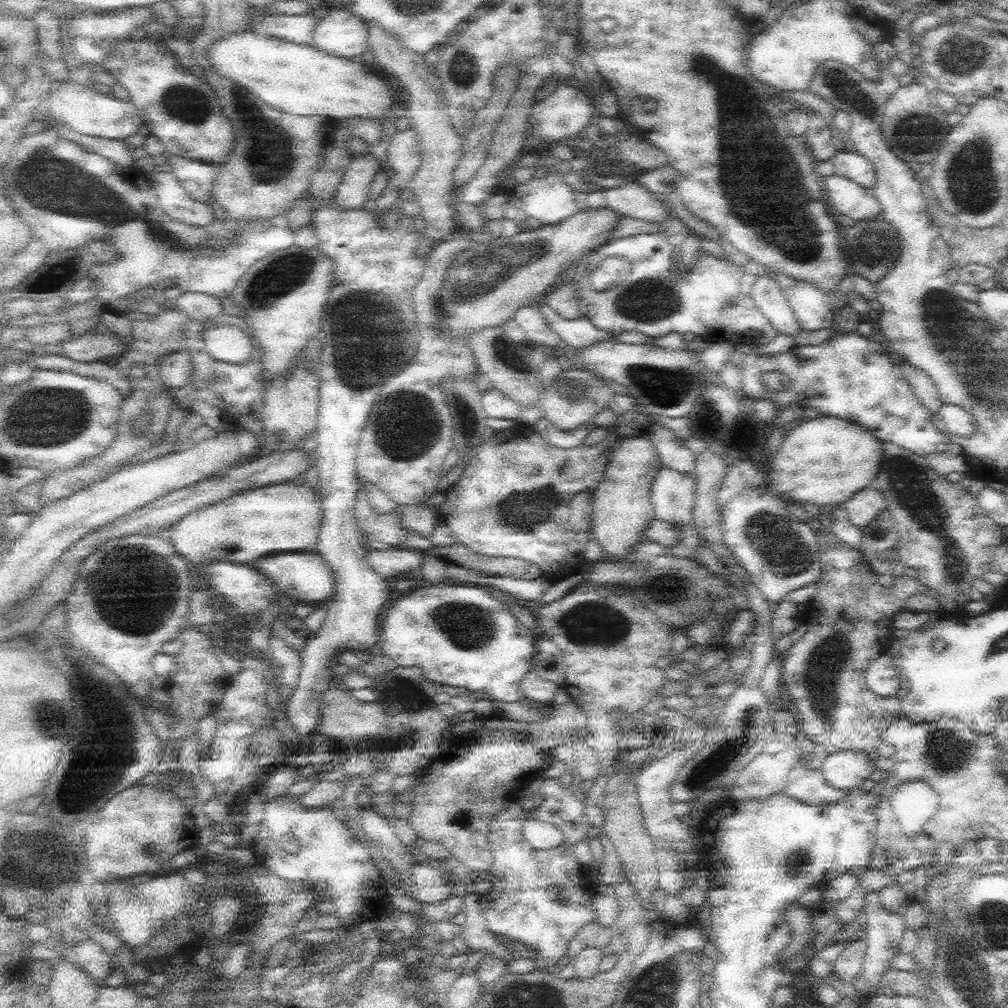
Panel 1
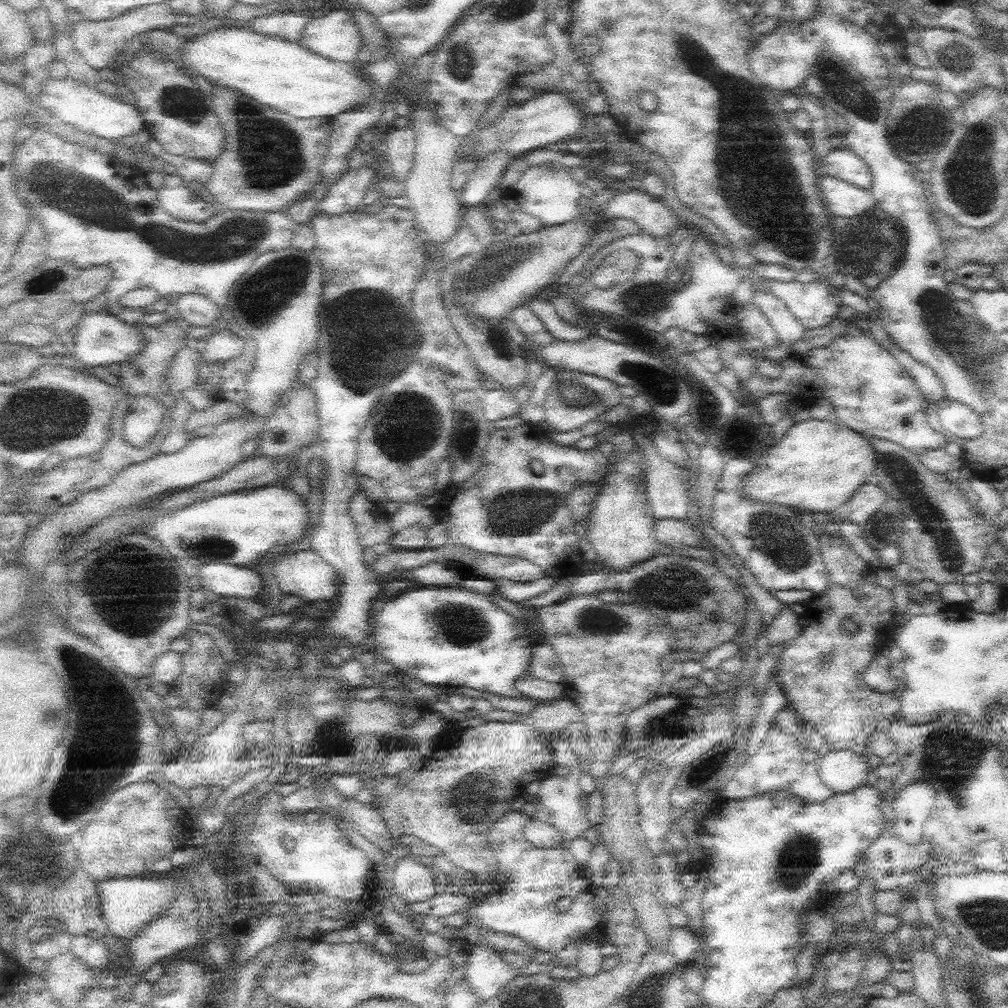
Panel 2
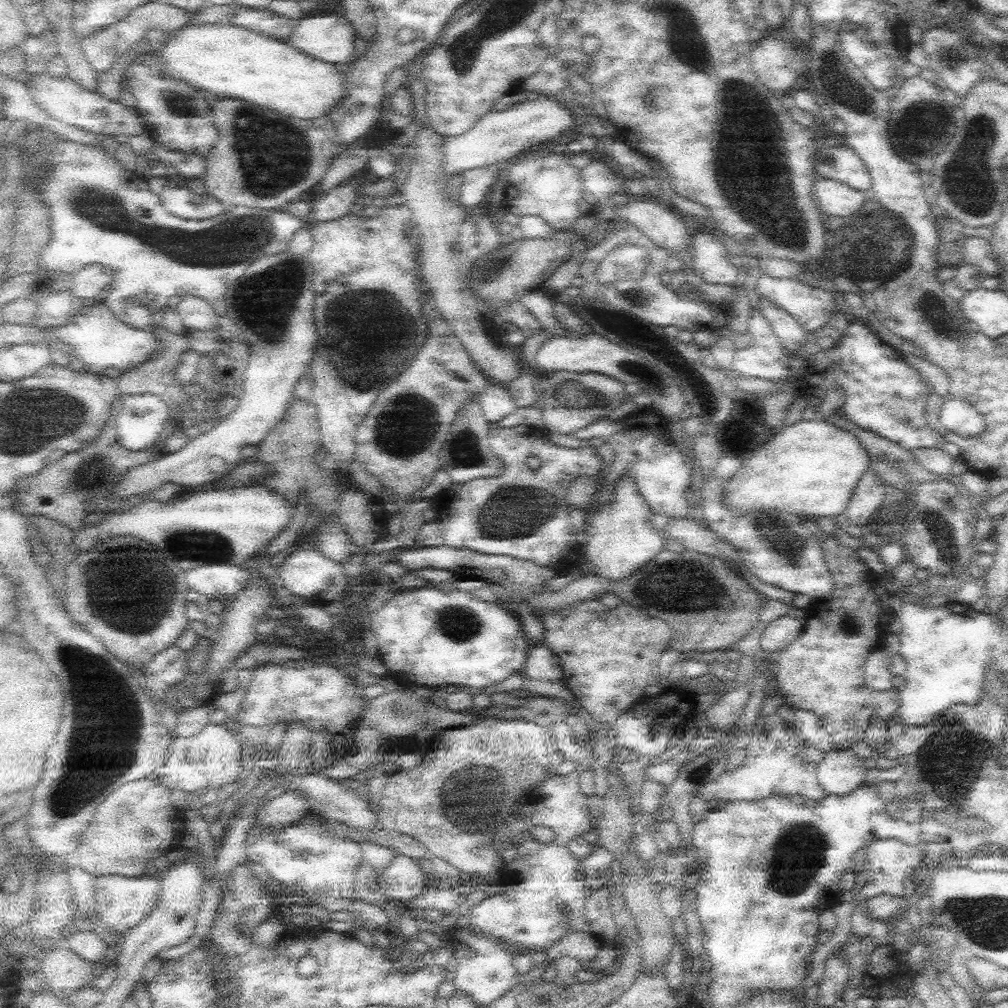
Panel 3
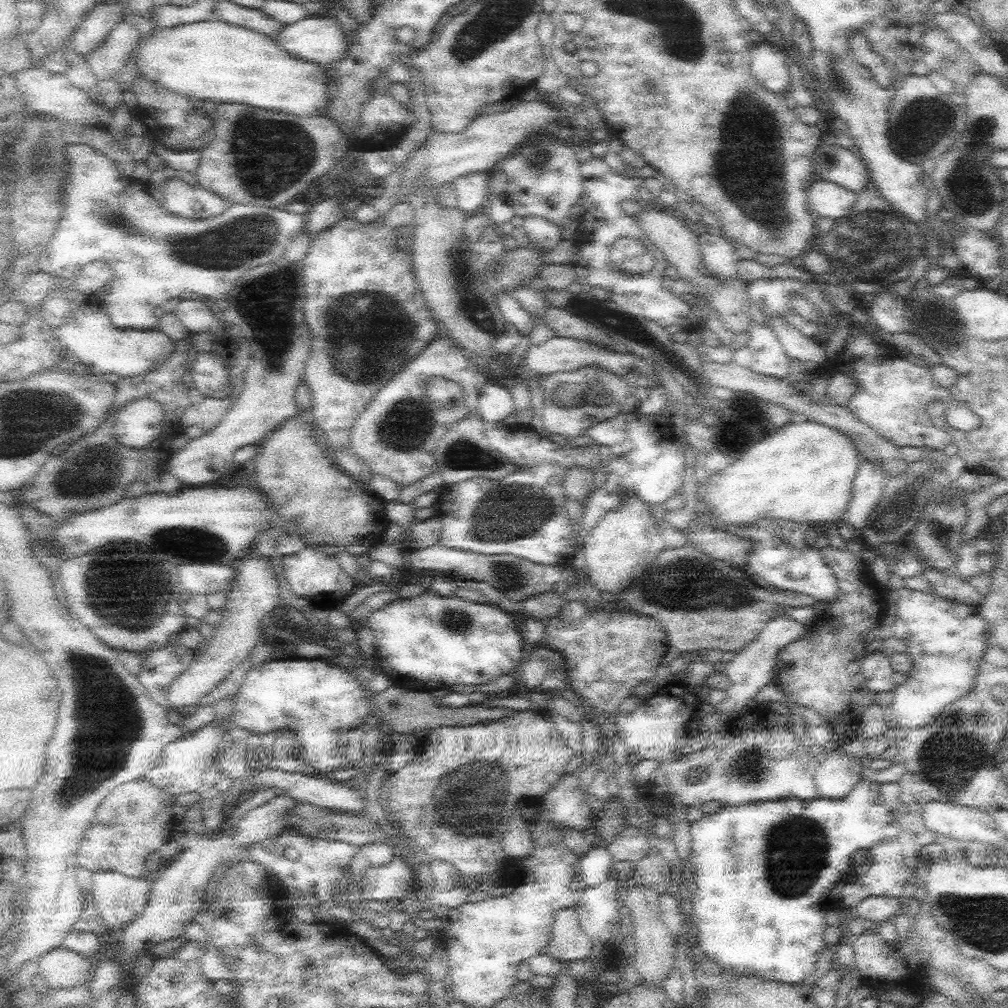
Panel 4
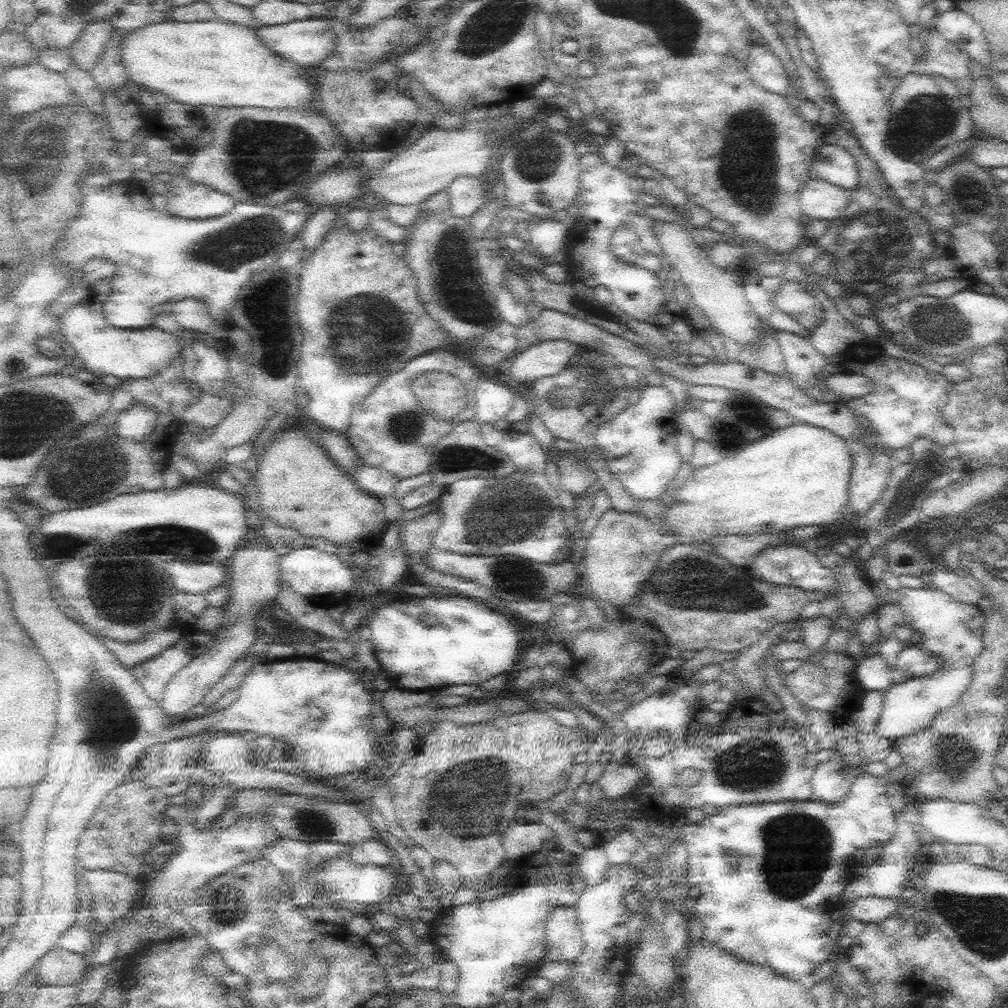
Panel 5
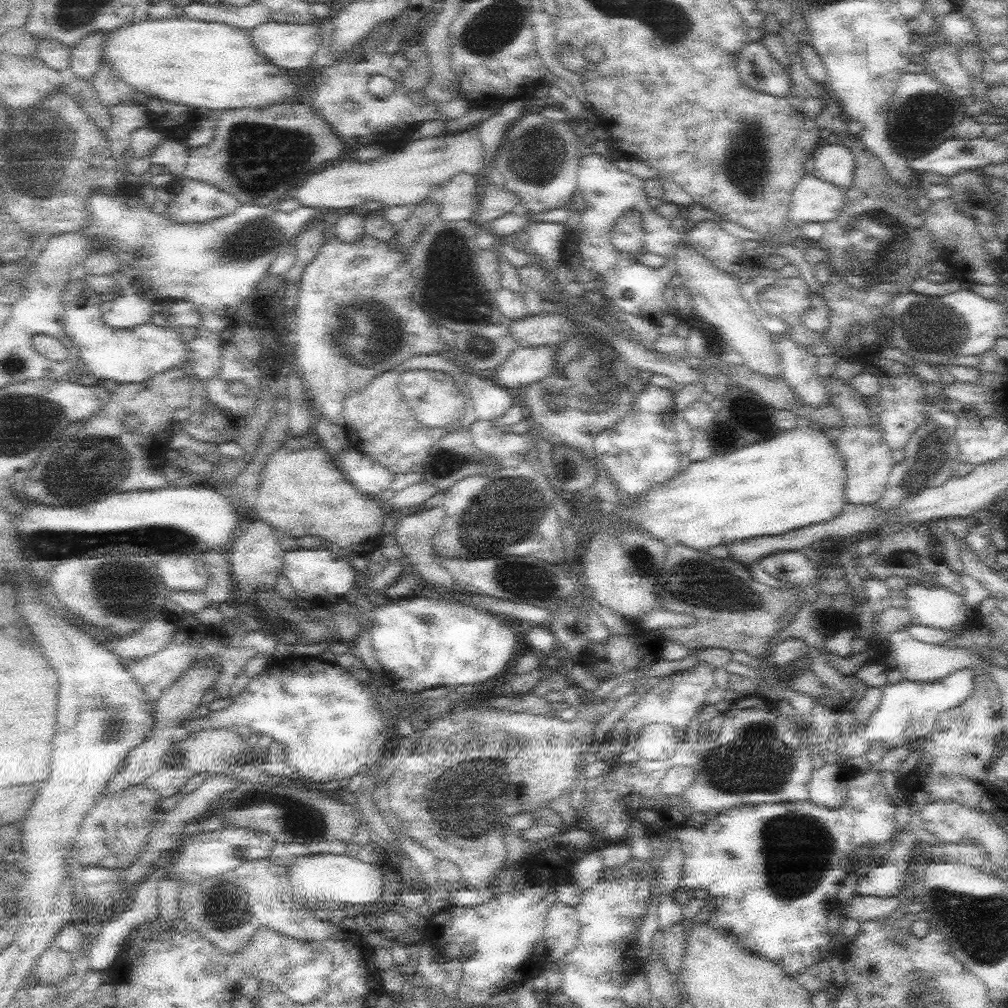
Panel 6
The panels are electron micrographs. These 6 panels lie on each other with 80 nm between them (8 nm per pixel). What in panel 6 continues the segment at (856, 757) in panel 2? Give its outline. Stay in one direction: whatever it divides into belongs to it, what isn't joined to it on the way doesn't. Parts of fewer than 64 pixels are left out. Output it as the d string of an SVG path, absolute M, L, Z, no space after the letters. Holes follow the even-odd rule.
M843 763L824 764L813 771L809 782L809 799L833 809L842 806L847 799L849 782L857 773L857 770Z

